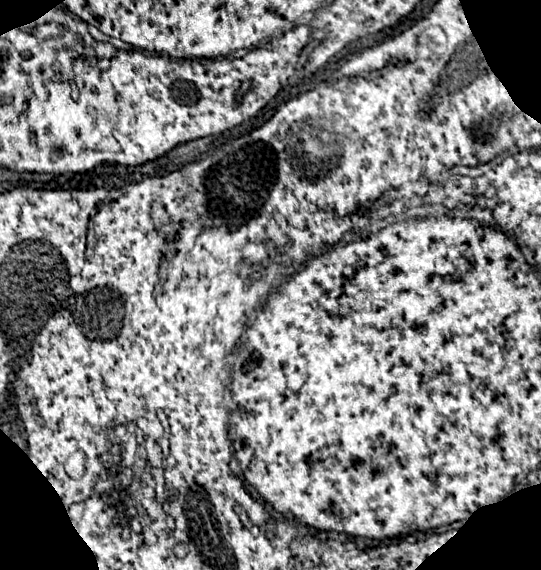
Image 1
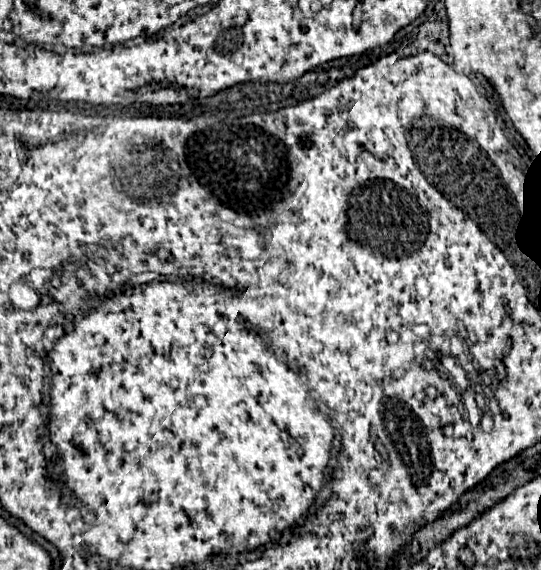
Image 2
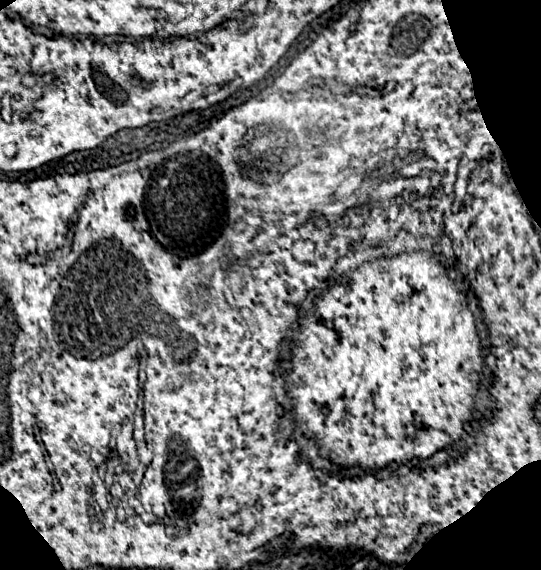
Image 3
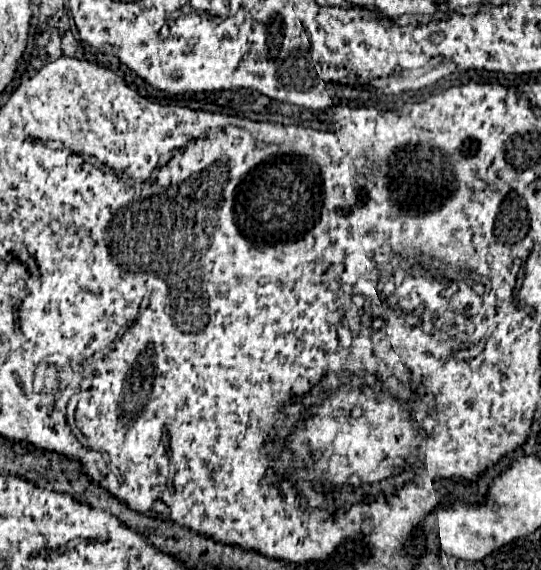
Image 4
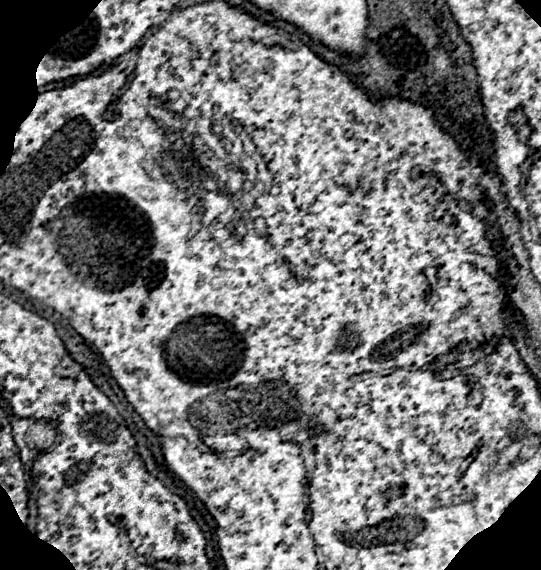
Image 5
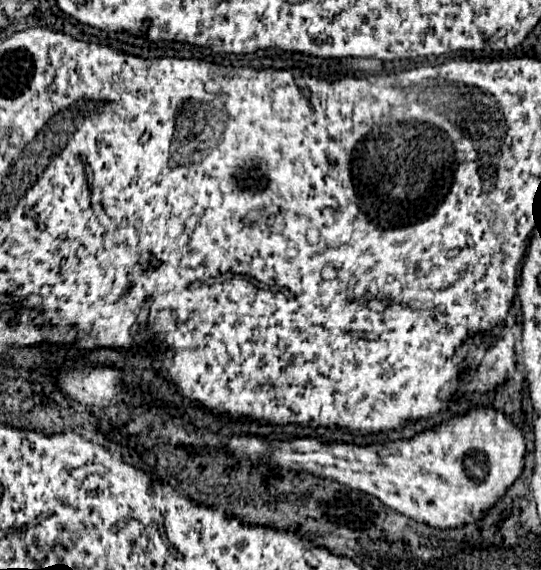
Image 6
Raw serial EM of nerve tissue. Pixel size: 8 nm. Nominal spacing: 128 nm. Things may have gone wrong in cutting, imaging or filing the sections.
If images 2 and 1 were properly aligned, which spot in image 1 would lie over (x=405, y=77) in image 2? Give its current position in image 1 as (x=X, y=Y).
(x=18, y=205)

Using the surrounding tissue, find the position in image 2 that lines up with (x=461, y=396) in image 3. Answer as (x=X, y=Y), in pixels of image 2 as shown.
(x=123, y=504)

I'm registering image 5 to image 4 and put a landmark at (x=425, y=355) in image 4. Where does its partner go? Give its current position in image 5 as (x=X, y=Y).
(x=228, y=113)

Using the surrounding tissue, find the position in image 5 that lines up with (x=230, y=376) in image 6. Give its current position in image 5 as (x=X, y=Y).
(x=368, y=221)

